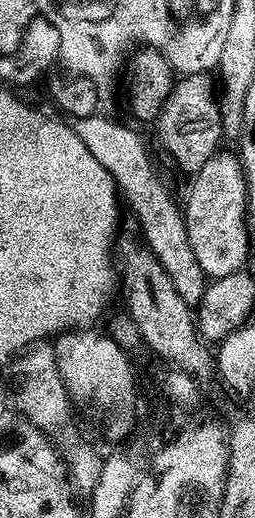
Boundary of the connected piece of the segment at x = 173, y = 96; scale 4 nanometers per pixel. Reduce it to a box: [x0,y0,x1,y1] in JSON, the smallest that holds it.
[157,70,225,173]

